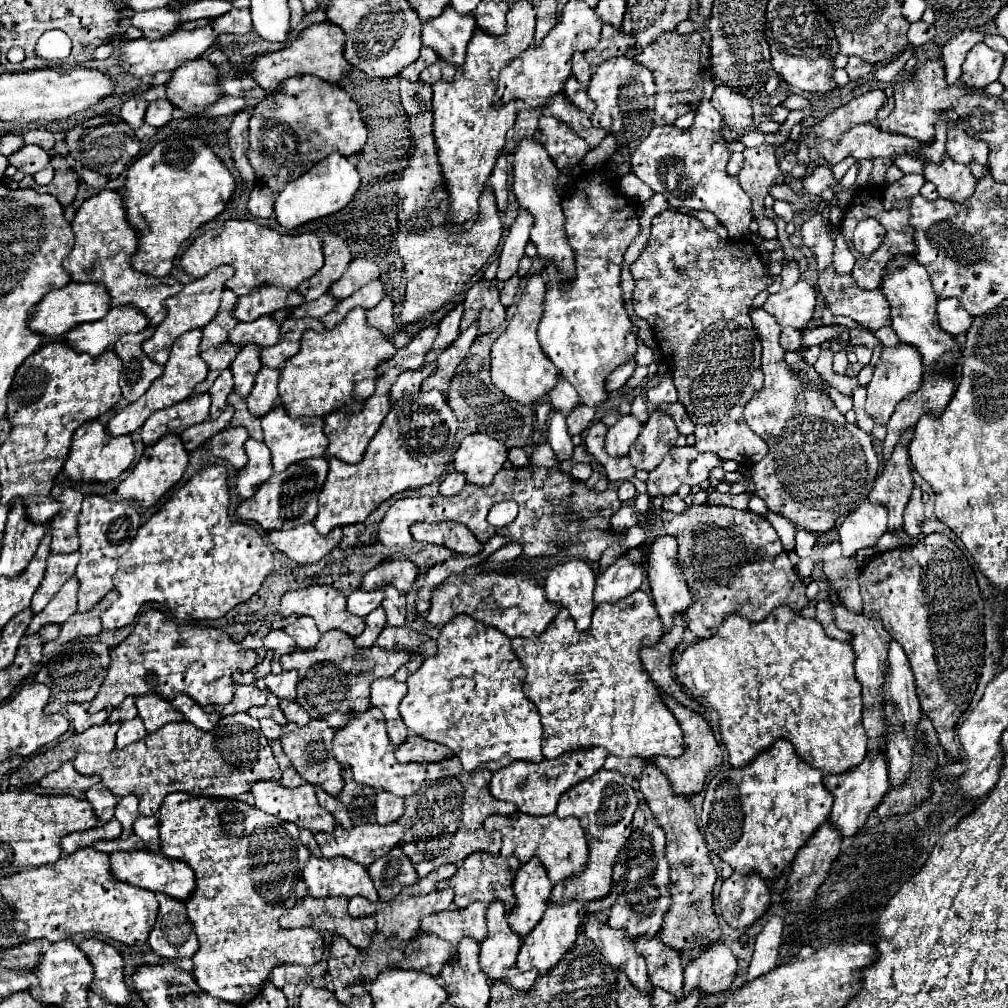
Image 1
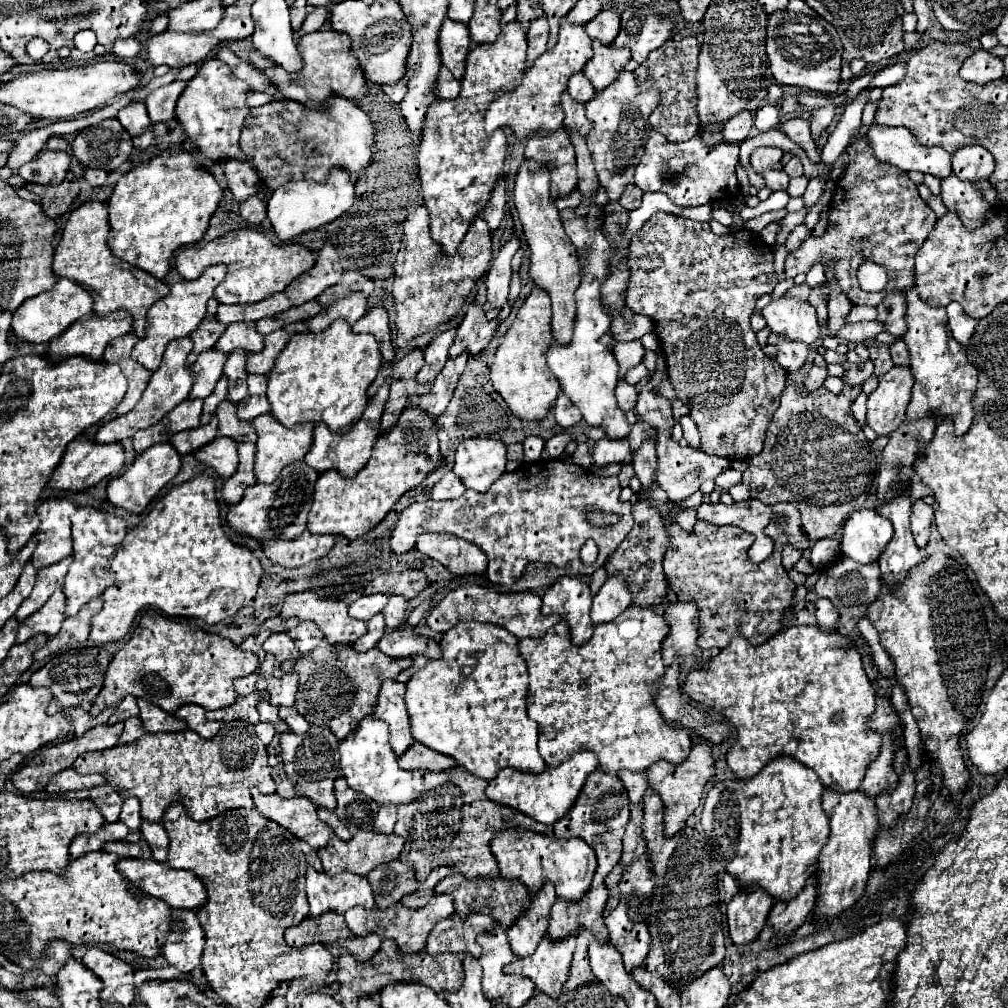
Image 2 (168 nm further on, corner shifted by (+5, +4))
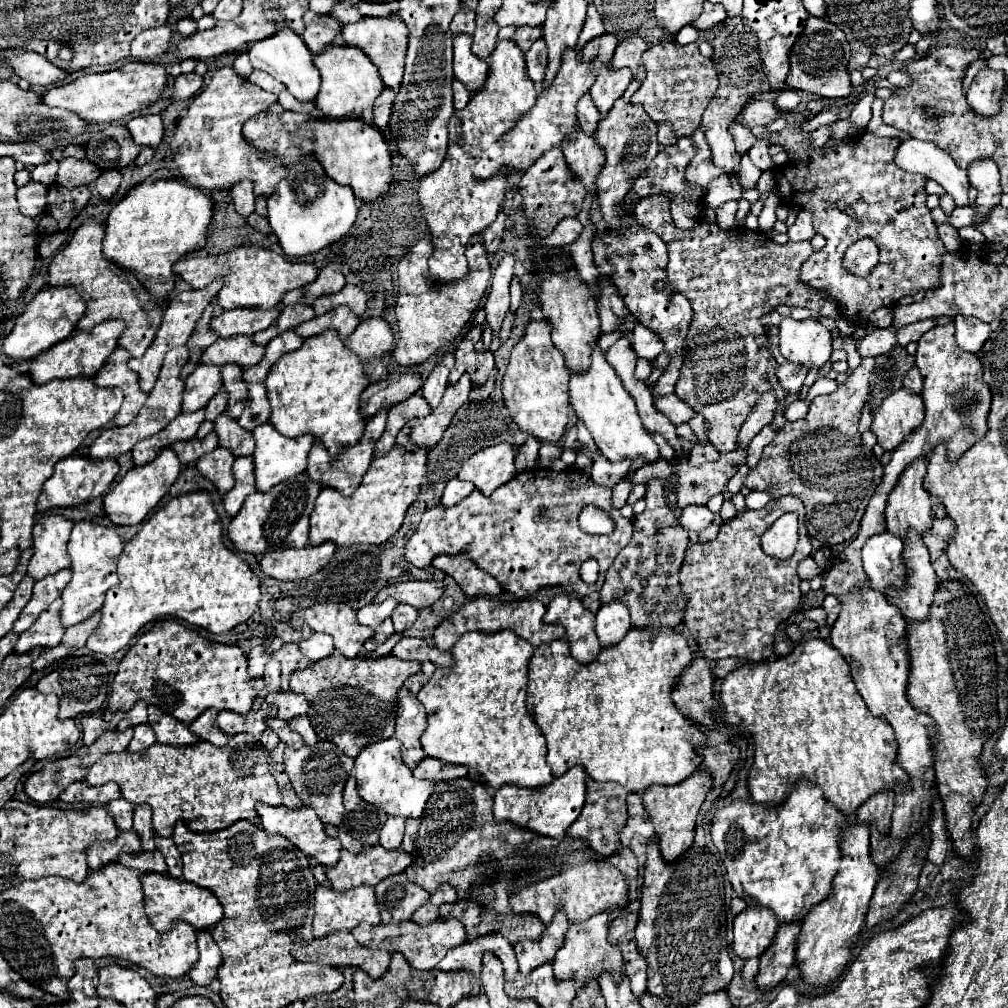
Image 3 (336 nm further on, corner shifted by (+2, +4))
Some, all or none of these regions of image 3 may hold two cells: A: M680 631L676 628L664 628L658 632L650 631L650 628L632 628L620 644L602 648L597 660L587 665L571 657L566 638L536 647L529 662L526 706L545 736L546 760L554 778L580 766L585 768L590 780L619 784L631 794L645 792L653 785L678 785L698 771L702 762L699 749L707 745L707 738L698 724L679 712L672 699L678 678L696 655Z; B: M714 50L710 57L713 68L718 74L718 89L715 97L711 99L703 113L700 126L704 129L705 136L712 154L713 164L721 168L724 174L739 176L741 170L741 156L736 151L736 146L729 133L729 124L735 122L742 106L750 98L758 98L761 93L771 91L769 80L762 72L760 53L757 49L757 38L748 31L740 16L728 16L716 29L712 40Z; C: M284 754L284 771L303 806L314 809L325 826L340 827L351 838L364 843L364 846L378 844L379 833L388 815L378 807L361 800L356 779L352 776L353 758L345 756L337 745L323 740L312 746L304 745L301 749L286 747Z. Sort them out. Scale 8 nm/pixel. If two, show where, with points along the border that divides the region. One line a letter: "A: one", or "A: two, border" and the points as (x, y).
A: one
B: one
C: two, border (351, 775), (343, 787), (342, 803), (344, 810), (339, 826)

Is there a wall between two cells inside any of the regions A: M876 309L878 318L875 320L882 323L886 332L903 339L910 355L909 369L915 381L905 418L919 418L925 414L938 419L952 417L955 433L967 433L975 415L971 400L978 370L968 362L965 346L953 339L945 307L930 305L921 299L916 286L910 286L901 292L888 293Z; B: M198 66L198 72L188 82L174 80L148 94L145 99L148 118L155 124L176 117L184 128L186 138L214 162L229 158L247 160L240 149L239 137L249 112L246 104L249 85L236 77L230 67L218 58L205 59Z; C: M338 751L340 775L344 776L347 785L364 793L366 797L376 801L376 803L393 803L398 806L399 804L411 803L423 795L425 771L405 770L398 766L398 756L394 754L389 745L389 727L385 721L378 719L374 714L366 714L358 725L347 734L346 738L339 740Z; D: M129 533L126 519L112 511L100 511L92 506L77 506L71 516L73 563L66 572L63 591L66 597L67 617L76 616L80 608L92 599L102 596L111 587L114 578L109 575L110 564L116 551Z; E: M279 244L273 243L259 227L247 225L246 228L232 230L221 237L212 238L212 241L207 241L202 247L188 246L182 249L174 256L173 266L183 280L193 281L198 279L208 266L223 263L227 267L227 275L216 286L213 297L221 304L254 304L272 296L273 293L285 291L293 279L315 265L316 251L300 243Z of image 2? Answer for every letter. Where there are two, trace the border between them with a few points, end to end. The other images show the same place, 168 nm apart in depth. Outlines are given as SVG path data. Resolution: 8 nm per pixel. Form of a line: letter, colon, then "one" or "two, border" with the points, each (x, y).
A: two, border (901, 292), (900, 294), (905, 301), (903, 319), (906, 325), (901, 336)
B: two, border (186, 82), (175, 102), (175, 116)
C: one
D: one
E: one

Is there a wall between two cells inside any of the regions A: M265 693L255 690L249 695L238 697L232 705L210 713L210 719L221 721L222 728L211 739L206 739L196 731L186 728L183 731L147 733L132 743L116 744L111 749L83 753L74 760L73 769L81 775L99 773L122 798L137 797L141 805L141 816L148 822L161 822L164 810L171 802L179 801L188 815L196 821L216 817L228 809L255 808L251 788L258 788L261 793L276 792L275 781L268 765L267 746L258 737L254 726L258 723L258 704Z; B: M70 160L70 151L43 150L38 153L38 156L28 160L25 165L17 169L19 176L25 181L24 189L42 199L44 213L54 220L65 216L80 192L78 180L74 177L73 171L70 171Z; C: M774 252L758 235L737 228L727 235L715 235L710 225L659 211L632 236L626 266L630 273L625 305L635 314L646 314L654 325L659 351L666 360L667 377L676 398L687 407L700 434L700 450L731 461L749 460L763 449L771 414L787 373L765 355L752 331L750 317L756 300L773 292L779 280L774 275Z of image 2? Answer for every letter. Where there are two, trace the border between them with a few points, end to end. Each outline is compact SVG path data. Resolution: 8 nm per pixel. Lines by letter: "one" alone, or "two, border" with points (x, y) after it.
A: two, border (222, 723), (241, 718), (254, 724)
B: two, border (69, 169), (65, 177), (56, 183), (40, 184), (38, 182), (25, 182)
C: one

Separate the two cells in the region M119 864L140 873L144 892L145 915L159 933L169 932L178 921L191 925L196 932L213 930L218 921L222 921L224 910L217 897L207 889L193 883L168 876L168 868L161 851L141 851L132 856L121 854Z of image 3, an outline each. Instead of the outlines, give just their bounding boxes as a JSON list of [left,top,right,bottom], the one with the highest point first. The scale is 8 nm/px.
[[118,850,168,876],[140,873,224,933]]

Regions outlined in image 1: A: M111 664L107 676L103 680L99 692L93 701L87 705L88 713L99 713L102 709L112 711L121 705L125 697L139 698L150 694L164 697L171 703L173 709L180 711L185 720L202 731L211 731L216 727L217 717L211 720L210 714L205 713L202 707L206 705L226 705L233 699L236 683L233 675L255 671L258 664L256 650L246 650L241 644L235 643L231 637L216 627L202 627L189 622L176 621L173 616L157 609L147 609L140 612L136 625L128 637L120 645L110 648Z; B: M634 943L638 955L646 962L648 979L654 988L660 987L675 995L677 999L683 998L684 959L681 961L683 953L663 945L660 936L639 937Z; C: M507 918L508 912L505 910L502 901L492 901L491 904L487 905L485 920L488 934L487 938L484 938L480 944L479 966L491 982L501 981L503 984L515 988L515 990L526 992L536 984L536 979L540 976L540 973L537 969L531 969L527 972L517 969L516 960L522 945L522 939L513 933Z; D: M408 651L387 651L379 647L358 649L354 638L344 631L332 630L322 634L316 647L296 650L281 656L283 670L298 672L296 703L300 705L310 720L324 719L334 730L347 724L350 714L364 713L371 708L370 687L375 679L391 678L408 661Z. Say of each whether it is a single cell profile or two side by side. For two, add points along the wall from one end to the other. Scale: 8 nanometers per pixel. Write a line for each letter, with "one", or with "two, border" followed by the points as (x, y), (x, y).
A: two, border (170, 702), (180, 693), (185, 693), (201, 708)
B: one
C: one
D: one

